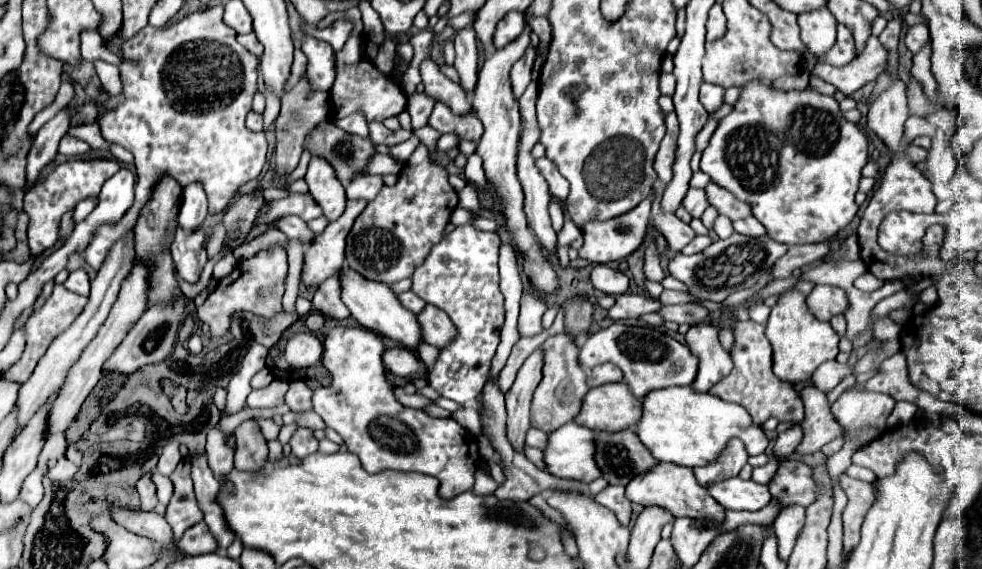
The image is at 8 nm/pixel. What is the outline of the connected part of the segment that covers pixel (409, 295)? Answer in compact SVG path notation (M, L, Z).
M405 291L405 293L399 293L399 301L413 313L421 313L423 307L427 305L423 299L419 299L413 291Z

